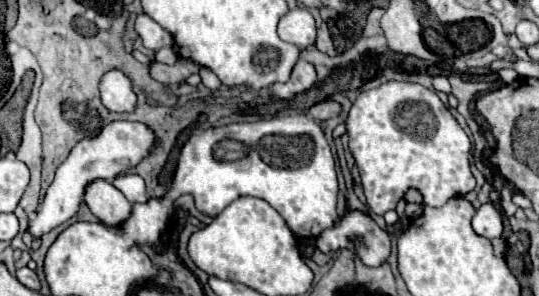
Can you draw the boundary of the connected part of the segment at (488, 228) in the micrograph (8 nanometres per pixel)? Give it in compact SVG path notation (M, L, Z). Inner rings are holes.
M483 204L475 218L473 218L473 230L479 234L479 236L485 236L489 240L493 238L499 238L503 234L503 218L501 218L501 212L491 204Z

